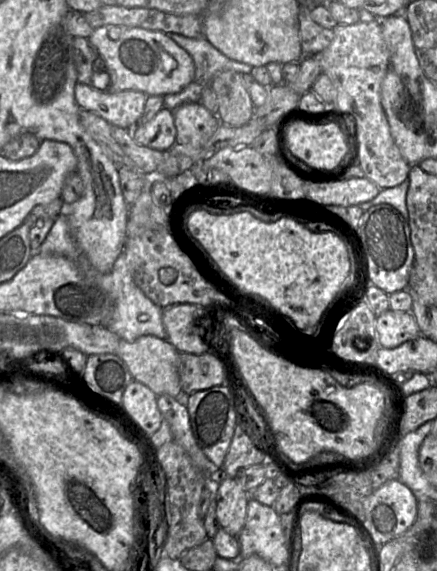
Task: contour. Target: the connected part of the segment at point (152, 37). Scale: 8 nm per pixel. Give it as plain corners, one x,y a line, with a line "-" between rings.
108,26
95,28
87,38
90,44
96,48
107,70
107,72
93,73
92,79
101,85
108,84
106,92
133,90
147,96
165,96
181,92
194,80
195,65
192,57
169,35
138,27
120,28
122,32
117,40
110,39

